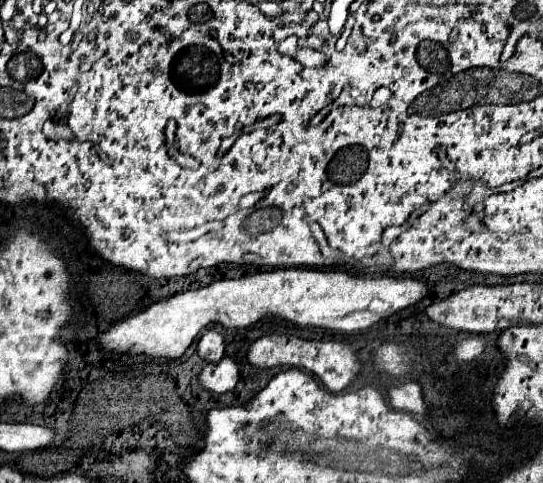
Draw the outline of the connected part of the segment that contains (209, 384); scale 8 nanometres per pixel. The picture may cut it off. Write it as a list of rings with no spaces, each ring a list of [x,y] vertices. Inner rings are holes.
[[[226,355],[220,363],[208,363],[200,373],[200,387],[214,393],[232,391],[238,383],[240,371],[232,355]]]

